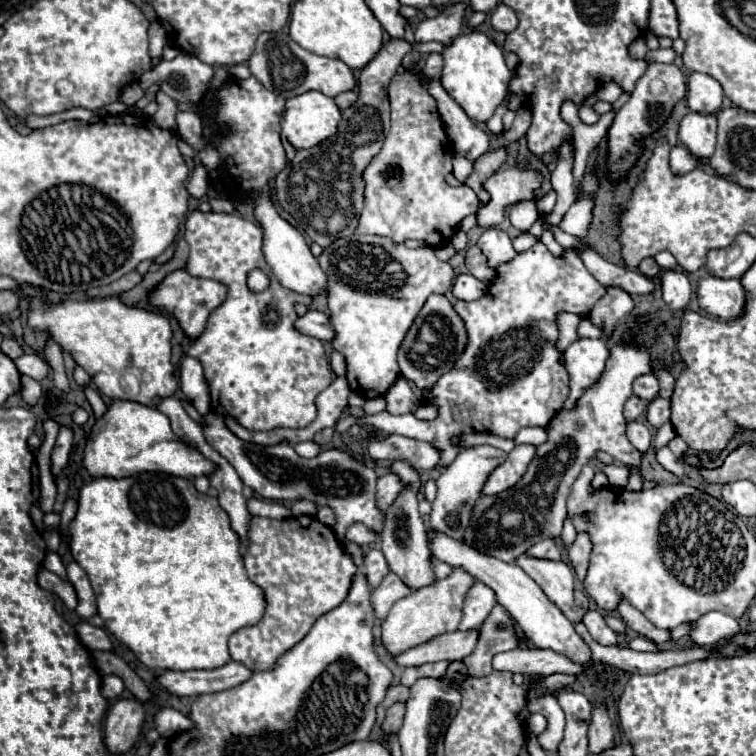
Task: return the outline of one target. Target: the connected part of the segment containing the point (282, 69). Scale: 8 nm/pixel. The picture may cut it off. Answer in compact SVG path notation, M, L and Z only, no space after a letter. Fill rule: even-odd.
M285 31L261 33L257 37L255 51L249 59L249 69L265 89L279 93L285 99L301 95L301 93L311 91L311 89L321 91L329 97L335 97L337 93L351 91L357 83L353 77L353 71L343 61L321 57L321 55L315 55L307 49L301 49Z

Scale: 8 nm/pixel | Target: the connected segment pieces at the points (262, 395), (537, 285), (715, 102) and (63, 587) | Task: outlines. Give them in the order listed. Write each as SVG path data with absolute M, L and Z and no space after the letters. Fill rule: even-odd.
M197 209L185 221L185 239L191 247L187 273L191 273L193 277L221 281L227 287L225 301L215 311L211 311L203 333L195 339L195 343L187 351L187 355L195 357L203 365L203 373L211 391L211 411L219 415L225 415L227 411L229 417L235 417L249 431L269 431L275 427L301 429L311 425L317 417L315 397L323 389L327 389L333 381L333 371L325 357L323 343L295 329L295 321L297 321L295 305L297 303L309 305L313 297L299 295L291 289L285 289L277 281L269 265L265 263L261 251L263 231L253 221L247 221L235 213L215 213L215 211L203 213ZM253 269L261 269L269 277L269 287L261 293L255 293L247 287L247 271Z
M539 241L529 251L519 253L509 263L497 267L497 279L489 285L487 293L477 301L457 301L455 311L463 317L469 345L465 353L457 359L455 367L445 373L431 391L423 391L425 399L439 407L439 417L433 421L421 421L415 415L403 414L391 417L386 410L364 418L349 415L339 419L334 427L325 428L318 432L313 440L321 447L331 442L334 432L346 432L352 425L372 425L384 434L398 434L421 439L435 445L441 451L441 463L437 467L447 467L459 449L455 443L463 433L493 433L499 437L513 439L519 429L523 427L545 427L547 417L555 417L563 409L563 401L569 395L567 371L559 363L561 355L555 349L555 341L559 335L557 329L557 313L569 311L575 315L589 315L593 305L603 297L605 287L587 271L583 261L573 253L567 251L565 257L553 257L549 249Z
M691 73L687 83L687 103L691 111L715 113L723 101L723 89L719 81L705 73Z
M41 569L37 577L39 577L39 585L43 589L59 595L69 609L75 609L77 607L77 593L75 593L75 587L69 581L61 579L59 575L55 575L55 573L47 571L47 569Z

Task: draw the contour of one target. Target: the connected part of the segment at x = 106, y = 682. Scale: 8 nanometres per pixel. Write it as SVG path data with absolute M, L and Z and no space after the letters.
M103 675L101 679L101 693L105 699L117 699L123 691L123 681L117 675Z

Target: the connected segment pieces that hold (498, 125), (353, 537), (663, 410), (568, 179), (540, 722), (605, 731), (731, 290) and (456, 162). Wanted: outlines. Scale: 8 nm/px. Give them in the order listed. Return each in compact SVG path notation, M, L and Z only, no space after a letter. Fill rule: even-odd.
M508 92L503 103L501 103L501 105L499 105L499 107L496 109L493 117L491 117L491 119L489 119L488 123L486 123L487 128L490 132L501 133L503 131L504 127L503 127L502 117L508 111L507 103L511 96L512 96L512 93Z
M355 525L355 531L347 531L345 538L358 545L368 545L377 541L377 533L371 533L371 529L367 529L365 525Z
M655 397L651 403L649 403L649 409L647 409L647 421L651 423L651 425L655 425L655 427L661 427L663 423L667 423L669 421L669 407L671 403L669 403L669 399L663 399L663 397Z
M571 137L563 139L561 151L559 151L559 159L557 159L557 167L551 175L551 185L555 189L555 193L559 195L557 205L553 209L553 213L549 213L545 217L547 223L551 225L559 225L563 213L571 207L571 203L575 201L575 189L573 189L573 143Z
M535 713L535 715L531 715L531 717L529 717L527 727L529 727L529 731L531 731L531 733L539 735L539 733L543 733L543 731L545 731L545 727L547 727L547 719L545 719L543 715Z
M593 703L593 715L589 725L589 751L599 753L607 747L613 747L613 729L603 703Z
M709 275L697 285L697 301L709 315L719 319L735 319L743 313L745 291L739 279L719 279Z
M455 155L455 157L453 157L453 175L455 175L461 183L465 183L465 179L469 177L471 171L473 171L473 163L471 163L469 159L465 159L465 157L461 157L461 155Z

